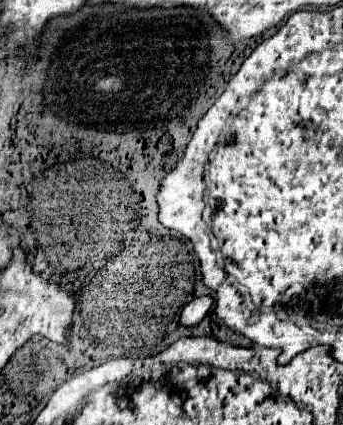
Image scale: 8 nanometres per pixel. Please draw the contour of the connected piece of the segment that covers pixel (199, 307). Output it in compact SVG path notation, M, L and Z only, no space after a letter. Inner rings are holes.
M210 295L196 297L194 301L190 301L190 303L182 309L180 325L186 325L186 327L198 325L198 323L206 317L206 313L210 311L210 307L212 307L212 297L210 297Z

